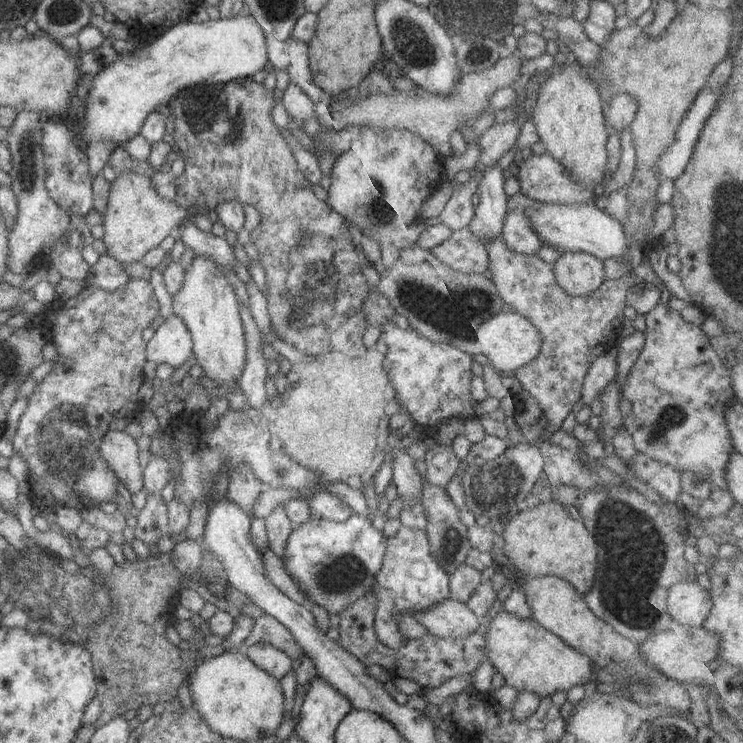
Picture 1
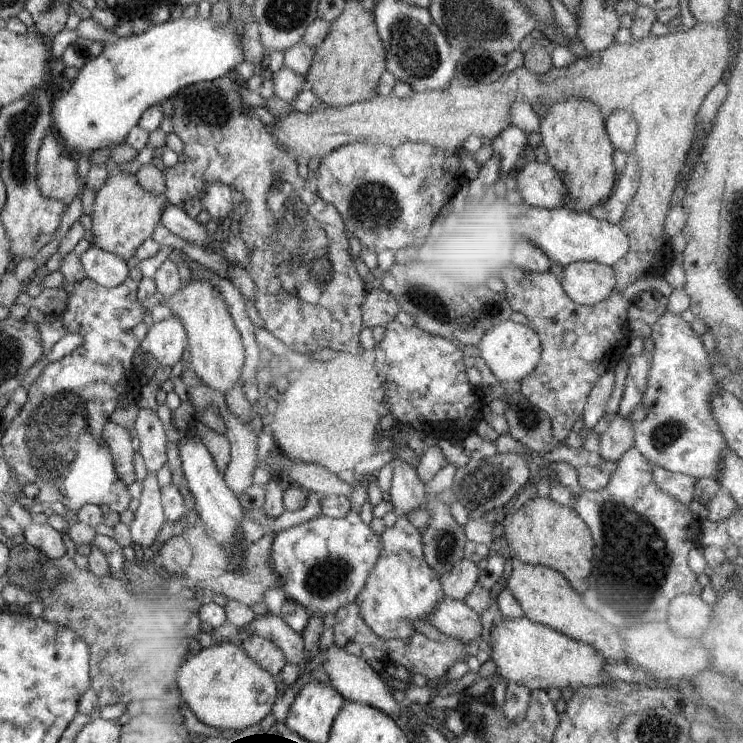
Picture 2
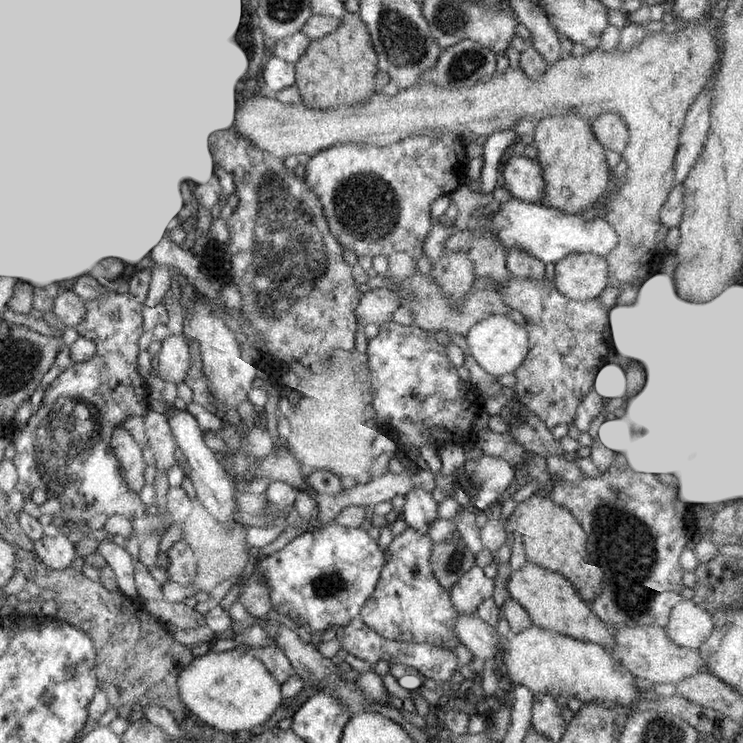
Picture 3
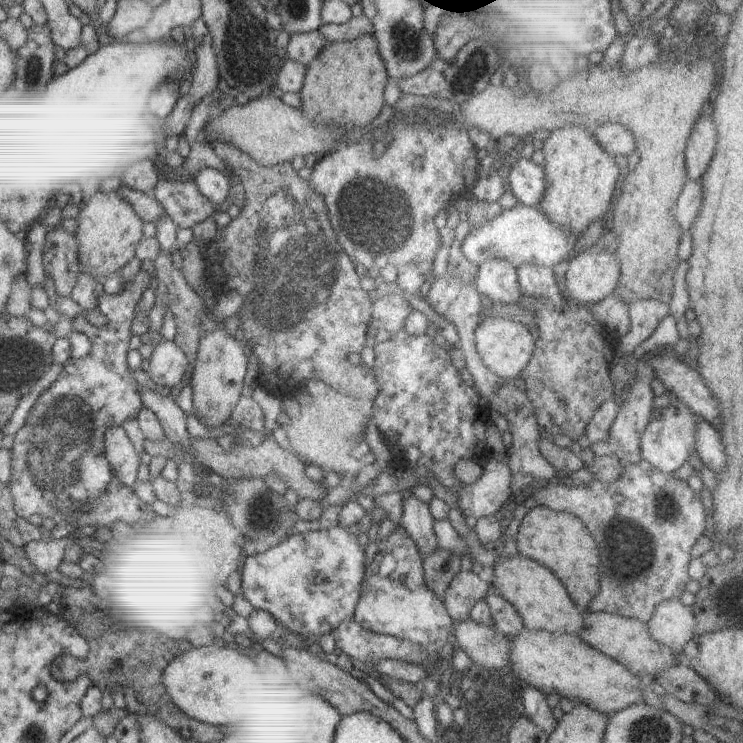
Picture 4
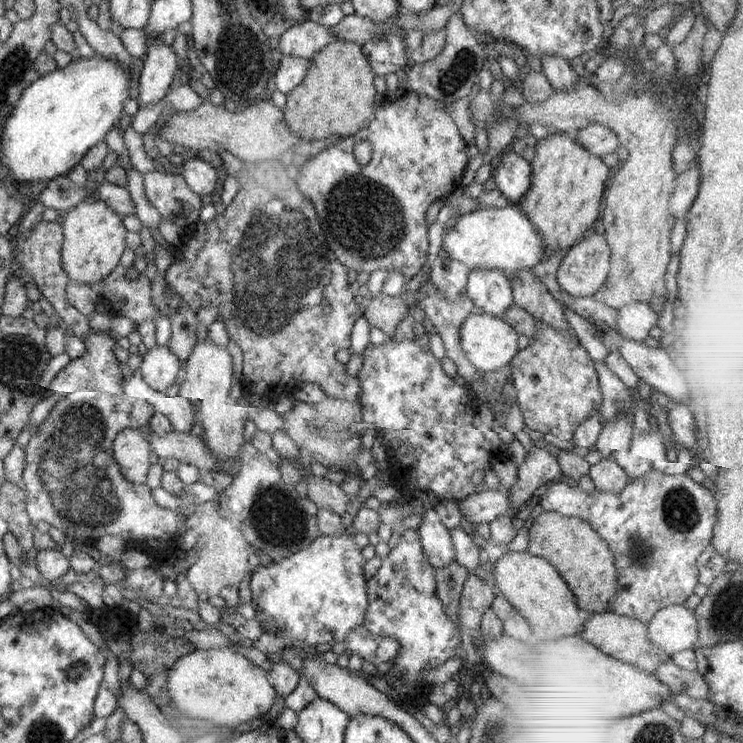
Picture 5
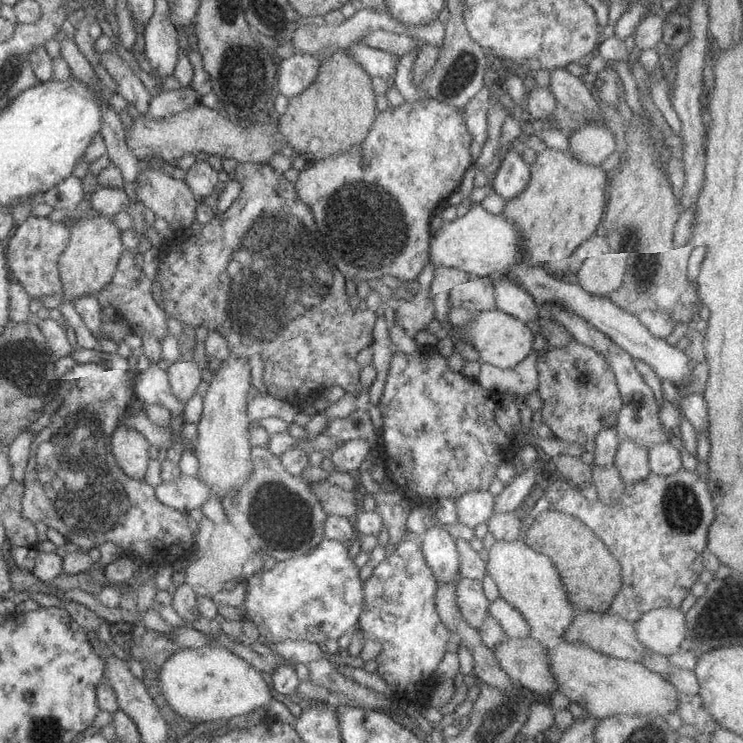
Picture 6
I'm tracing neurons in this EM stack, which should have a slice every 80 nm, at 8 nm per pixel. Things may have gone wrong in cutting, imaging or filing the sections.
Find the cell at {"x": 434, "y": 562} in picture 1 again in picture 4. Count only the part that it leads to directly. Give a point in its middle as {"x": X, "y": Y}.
{"x": 394, "y": 602}

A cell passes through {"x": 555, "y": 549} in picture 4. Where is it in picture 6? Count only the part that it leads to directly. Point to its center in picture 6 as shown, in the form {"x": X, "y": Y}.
{"x": 591, "y": 577}

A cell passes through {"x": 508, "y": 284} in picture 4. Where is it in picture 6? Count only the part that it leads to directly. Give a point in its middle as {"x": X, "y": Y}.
{"x": 510, "y": 298}

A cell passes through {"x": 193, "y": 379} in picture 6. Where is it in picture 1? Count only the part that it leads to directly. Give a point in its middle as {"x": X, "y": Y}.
{"x": 173, "y": 345}

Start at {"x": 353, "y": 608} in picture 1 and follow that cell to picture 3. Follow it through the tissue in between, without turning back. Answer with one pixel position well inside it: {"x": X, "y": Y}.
{"x": 434, "y": 663}

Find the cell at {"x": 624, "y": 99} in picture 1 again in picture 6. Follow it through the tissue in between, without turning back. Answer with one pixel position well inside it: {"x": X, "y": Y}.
{"x": 593, "y": 144}

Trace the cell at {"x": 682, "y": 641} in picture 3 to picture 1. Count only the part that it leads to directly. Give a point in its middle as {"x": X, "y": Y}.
{"x": 688, "y": 602}

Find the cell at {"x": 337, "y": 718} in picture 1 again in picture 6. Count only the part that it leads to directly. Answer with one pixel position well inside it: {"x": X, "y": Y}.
{"x": 318, "y": 727}

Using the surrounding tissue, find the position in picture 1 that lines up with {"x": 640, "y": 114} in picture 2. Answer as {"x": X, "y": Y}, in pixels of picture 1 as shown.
{"x": 634, "y": 105}

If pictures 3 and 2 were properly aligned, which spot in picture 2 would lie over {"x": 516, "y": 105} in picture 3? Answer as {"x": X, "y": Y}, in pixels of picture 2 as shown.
{"x": 524, "y": 109}

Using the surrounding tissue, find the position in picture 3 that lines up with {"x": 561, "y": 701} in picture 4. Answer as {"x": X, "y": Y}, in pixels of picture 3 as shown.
{"x": 569, "y": 705}

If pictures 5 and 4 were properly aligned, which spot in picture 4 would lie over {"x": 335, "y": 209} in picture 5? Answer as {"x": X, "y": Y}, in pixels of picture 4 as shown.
{"x": 346, "y": 211}

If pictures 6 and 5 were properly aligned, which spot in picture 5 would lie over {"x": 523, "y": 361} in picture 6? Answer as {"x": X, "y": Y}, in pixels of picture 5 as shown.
{"x": 502, "y": 361}

